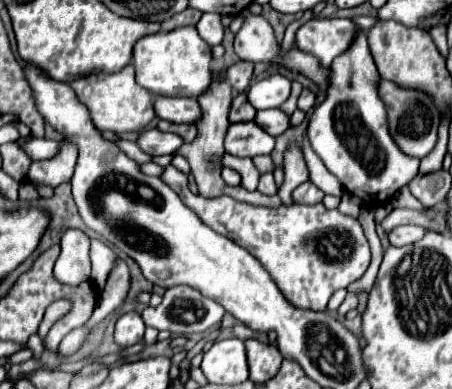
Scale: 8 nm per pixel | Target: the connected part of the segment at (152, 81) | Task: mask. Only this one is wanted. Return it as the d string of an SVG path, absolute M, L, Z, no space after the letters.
M180 27L176 31L156 35L146 35L144 39L136 41L132 51L132 63L136 69L136 83L156 95L168 97L198 97L202 95L210 81L212 53L210 45L198 35L196 27Z

